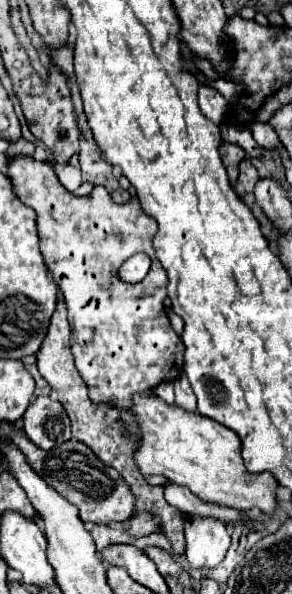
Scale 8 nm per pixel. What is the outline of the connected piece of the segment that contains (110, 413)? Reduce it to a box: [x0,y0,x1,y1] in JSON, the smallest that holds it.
[36,297,186,555]

